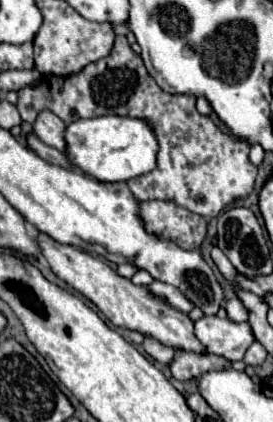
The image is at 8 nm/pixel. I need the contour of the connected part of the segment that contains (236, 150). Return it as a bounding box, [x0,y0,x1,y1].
[17,35,257,219]

